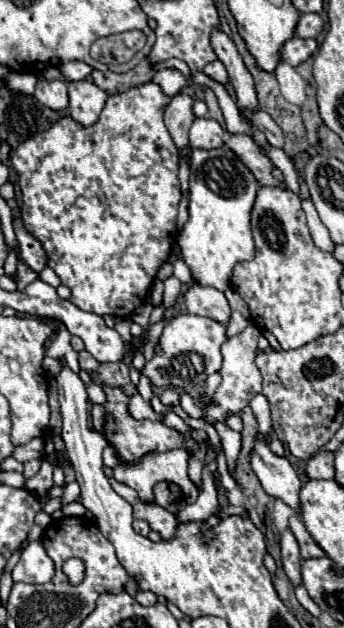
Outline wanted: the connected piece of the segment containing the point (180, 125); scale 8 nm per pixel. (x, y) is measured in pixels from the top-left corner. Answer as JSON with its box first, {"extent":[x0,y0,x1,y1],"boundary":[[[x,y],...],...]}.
{"extent":[164,93,194,157],"boundary":[[[178,93],[176,97],[172,97],[168,101],[168,105],[164,107],[164,123],[176,143],[178,149],[182,149],[188,157],[190,147],[188,147],[188,129],[194,121],[194,113],[192,113],[192,97]]]}

